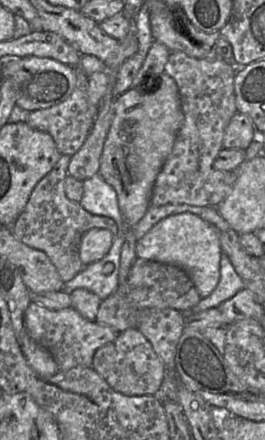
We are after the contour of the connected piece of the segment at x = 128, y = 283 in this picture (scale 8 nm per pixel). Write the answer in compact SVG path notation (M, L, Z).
M137 257L130 269L127 280L119 283L115 292L101 300L96 322L110 326L121 333L127 329L137 327L138 313L144 309L171 308L184 312L191 310L200 300L201 297L193 281L183 269L175 265Z

